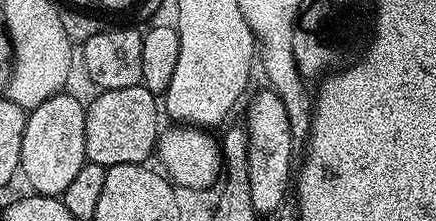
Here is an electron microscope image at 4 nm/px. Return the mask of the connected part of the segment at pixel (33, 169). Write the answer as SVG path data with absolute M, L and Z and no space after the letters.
M58 94L47 98L26 115L23 130L23 150L21 151L20 175L30 184L32 191L38 196L60 197L67 190L67 185L75 179L75 174L87 163L85 158L85 110L86 105L80 104L73 96Z

